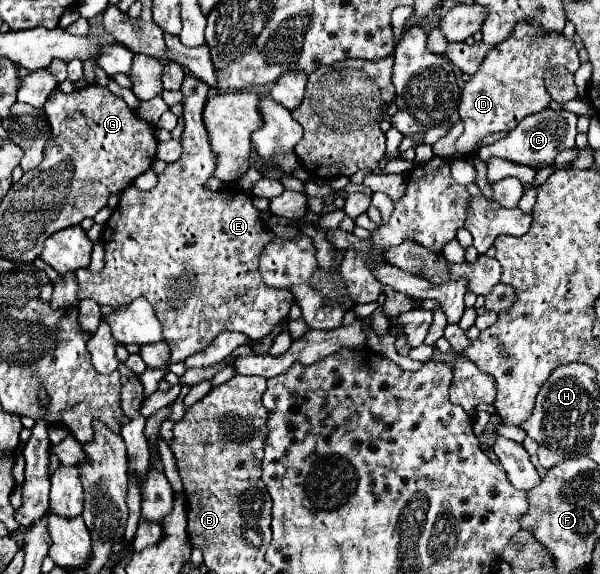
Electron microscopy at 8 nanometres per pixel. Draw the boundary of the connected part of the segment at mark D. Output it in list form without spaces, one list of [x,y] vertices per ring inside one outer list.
[[[525,20],[517,22],[511,36],[489,52],[479,72],[465,84],[461,92],[459,116],[465,122],[465,130],[455,142],[457,152],[461,156],[473,154],[477,152],[475,146],[483,136],[491,132],[509,132],[525,116],[545,110],[551,102],[551,96],[543,86],[545,70],[561,66],[569,72],[577,72],[579,64],[581,62],[573,40],[567,40],[561,32],[545,34],[541,32],[541,28]]]

